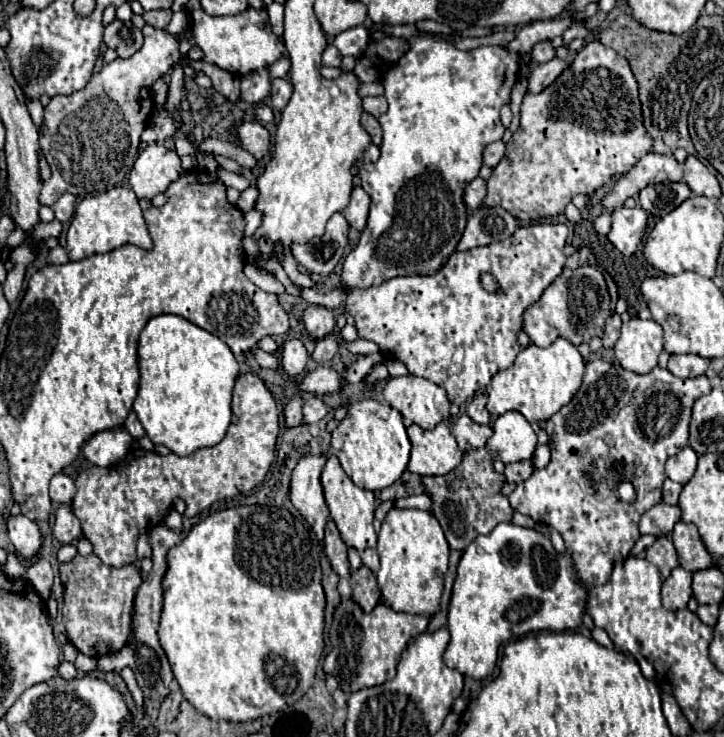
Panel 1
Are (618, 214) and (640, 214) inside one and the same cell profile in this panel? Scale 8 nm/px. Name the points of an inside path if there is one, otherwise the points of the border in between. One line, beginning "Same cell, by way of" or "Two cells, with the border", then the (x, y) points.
Same cell, by way of (633, 229)

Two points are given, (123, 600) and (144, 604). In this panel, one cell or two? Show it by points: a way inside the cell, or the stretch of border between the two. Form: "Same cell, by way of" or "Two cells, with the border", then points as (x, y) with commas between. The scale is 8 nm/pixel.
Two cells, with the border (131, 635), (135, 593), (137, 592), (137, 589), (139, 589), (139, 587), (141, 586), (144, 577)

